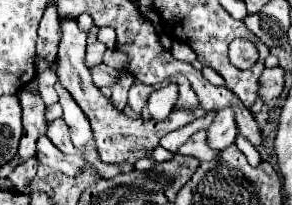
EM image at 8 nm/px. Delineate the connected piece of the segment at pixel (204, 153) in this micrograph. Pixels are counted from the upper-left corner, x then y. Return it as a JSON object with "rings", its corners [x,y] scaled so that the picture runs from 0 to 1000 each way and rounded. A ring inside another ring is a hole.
{"rings":[[[682,634],[675,654],[661,654],[661,673],[613,722],[613,751],[668,761],[688,790],[716,790],[723,771],[750,761],[743,732],[723,732],[723,712],[709,712],[709,644],[702,634]]]}

